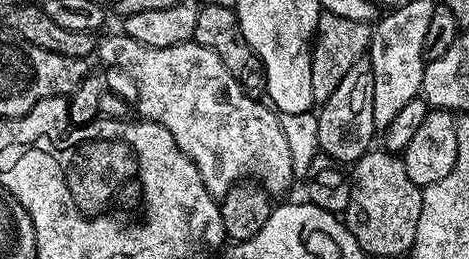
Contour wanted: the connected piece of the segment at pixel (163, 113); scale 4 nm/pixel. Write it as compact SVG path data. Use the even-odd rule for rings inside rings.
M122 31L102 37L97 41L97 57L99 53L105 64L124 69L135 80L135 97L139 100L138 116L156 121L165 127L165 131L169 131L169 135L173 135L177 147L181 147L181 151L185 151L185 155L189 155L197 167L201 183L205 183L212 197L221 199L231 190L232 185L246 181L263 186L272 195L278 195L290 187L291 181L296 180L289 151L292 138L283 130L279 122L280 114L262 100L259 102L237 79L233 79L225 63L221 63L221 59L217 59L209 47L201 47L194 39L171 47L147 46L137 43L137 39L128 37Z

